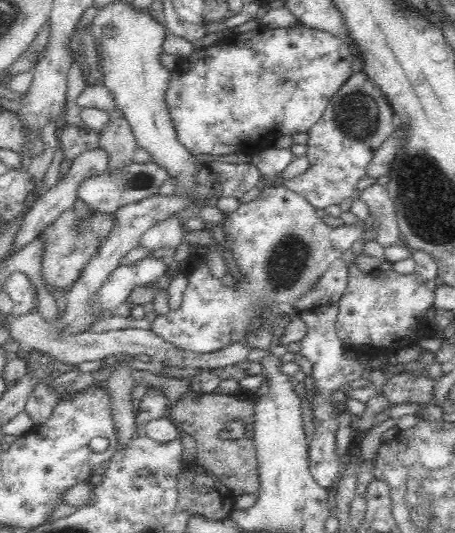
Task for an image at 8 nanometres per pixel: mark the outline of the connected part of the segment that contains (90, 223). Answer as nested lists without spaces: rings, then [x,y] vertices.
[[[75,207],[70,208],[51,225],[43,229],[39,240],[43,242],[42,275],[44,282],[55,289],[67,290],[81,277],[87,261],[98,250],[101,242],[110,234],[115,223],[115,213],[95,212],[81,218],[75,214]]]

